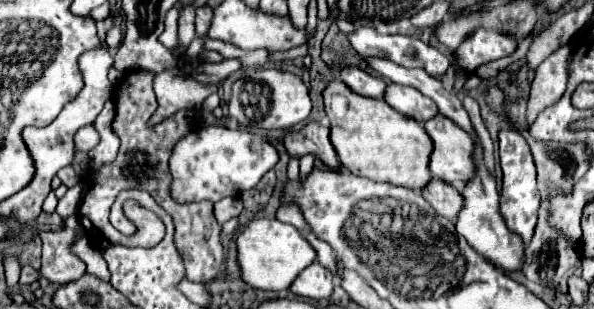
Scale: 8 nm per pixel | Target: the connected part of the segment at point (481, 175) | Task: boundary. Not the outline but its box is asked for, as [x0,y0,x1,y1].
[456,140,524,274]

